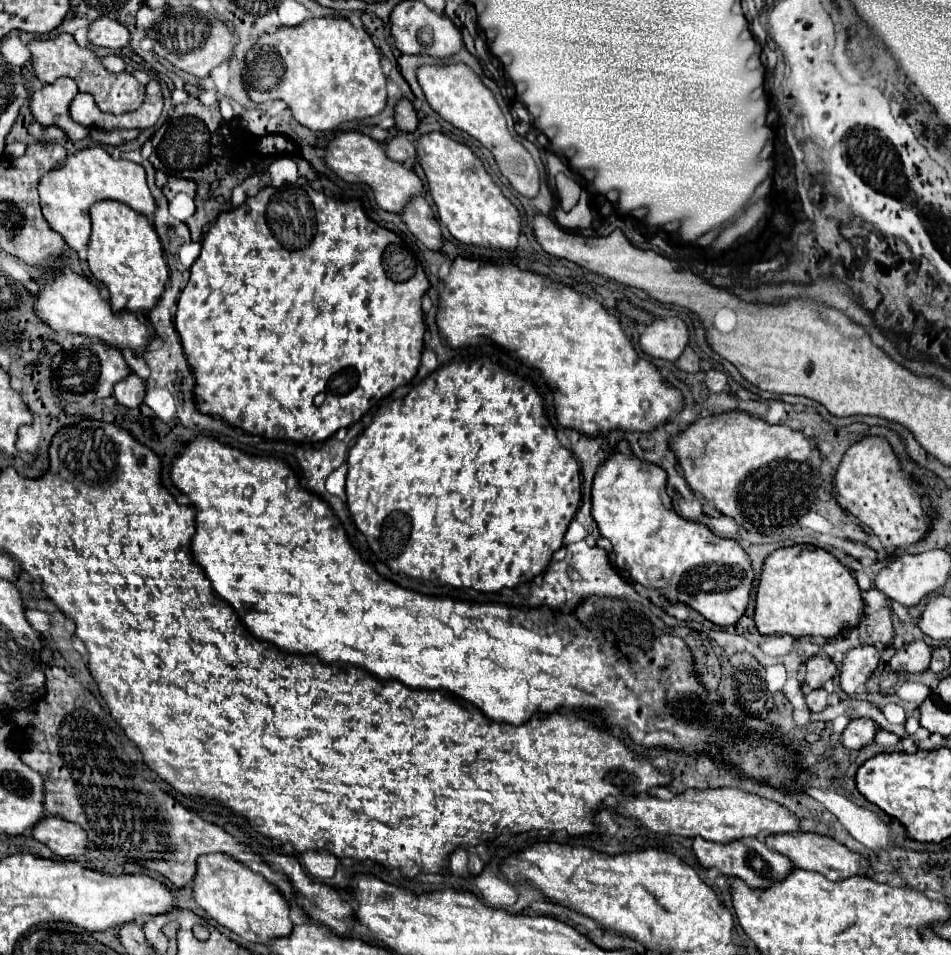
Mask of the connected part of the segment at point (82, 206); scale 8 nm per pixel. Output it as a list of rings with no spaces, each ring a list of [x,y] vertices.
[[[87,146],[73,154],[67,154],[67,158],[57,164],[53,170],[49,170],[39,180],[39,204],[43,210],[45,220],[63,236],[69,248],[83,250],[87,248],[89,234],[91,234],[91,218],[89,218],[89,206],[101,200],[117,200],[133,210],[153,216],[157,210],[155,200],[147,188],[145,170],[139,164],[133,164],[129,160],[115,160],[111,158],[101,146]]]

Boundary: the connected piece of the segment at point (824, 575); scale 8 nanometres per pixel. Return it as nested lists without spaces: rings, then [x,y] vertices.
[[[797,544],[779,548],[763,560],[763,570],[755,594],[755,626],[761,634],[823,636],[827,640],[853,628],[863,614],[863,600],[849,568],[839,564],[829,552]]]

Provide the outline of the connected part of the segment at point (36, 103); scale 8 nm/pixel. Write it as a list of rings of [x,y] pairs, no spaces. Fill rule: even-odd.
[[[61,78],[61,80],[57,80],[57,82],[53,82],[53,84],[45,84],[41,90],[37,90],[37,92],[31,94],[29,108],[31,108],[33,118],[35,118],[39,124],[43,124],[43,126],[55,124],[55,126],[59,126],[59,128],[65,128],[69,140],[73,140],[73,142],[89,136],[89,128],[83,128],[83,126],[75,124],[75,122],[71,120],[71,116],[69,116],[69,104],[71,104],[71,100],[75,98],[75,94],[77,94],[77,84],[75,84],[71,78]]]

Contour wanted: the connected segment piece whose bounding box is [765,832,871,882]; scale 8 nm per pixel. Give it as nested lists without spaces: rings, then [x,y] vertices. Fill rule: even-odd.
[[[801,832],[801,834],[777,834],[777,836],[769,836],[767,842],[765,842],[769,848],[781,852],[783,856],[787,856],[789,860],[793,860],[793,864],[797,868],[803,868],[803,870],[813,870],[813,872],[819,872],[823,874],[825,878],[837,882],[837,880],[845,880],[849,876],[855,876],[855,874],[867,874],[869,870],[869,860],[865,856],[861,856],[859,852],[853,852],[849,850],[847,846],[839,844],[837,840],[829,838],[829,836],[819,836],[819,834],[813,834],[813,832]]]

